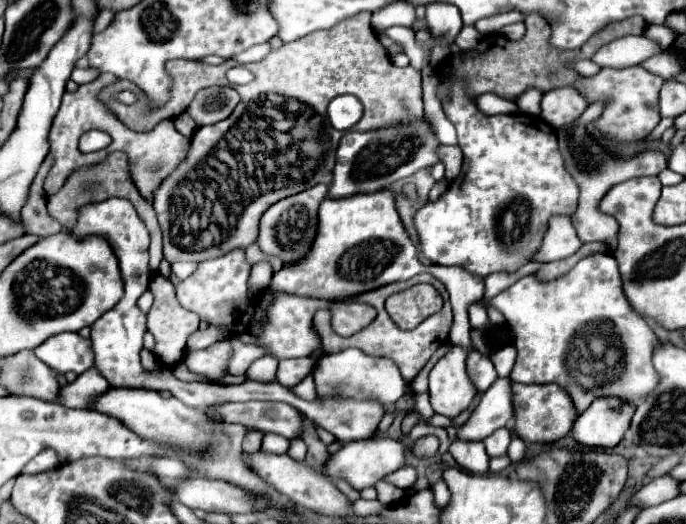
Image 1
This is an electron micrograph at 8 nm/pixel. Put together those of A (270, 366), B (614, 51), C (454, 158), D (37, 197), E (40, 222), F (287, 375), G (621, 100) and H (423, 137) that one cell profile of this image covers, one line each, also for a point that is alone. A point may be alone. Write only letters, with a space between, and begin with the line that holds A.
A
B
C
D E
F
G
H

